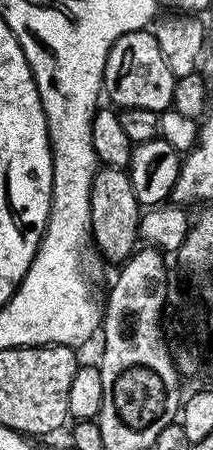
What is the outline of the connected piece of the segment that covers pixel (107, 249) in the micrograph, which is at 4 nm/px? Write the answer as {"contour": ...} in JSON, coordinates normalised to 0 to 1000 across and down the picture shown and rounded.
{"contour":[[[474,369],[427,400],[427,538],[474,553],[512,582],[582,584],[648,553],[671,460],[634,444],[601,376],[563,369]]]}

